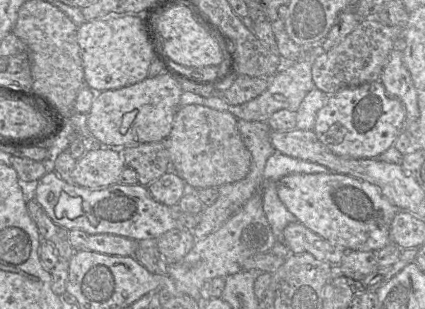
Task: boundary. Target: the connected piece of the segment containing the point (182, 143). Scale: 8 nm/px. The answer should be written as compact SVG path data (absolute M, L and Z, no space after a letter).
M198 104L179 107L174 116L170 134L163 143L168 153L171 170L185 182L188 189L218 188L224 184L237 182L248 174L251 165L251 154L237 129L237 118L227 111L219 111Z

